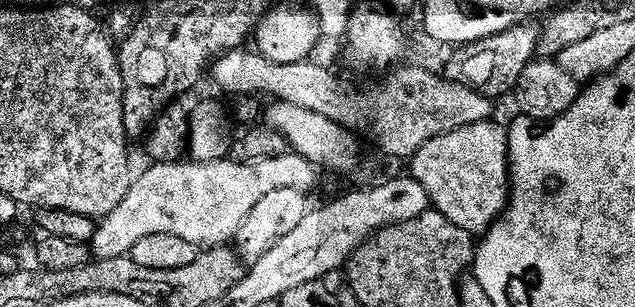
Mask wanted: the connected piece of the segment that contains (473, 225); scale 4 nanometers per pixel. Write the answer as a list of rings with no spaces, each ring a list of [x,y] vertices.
[[[495,123],[463,126],[441,134],[425,142],[409,160],[409,174],[425,186],[434,211],[472,234],[486,233],[503,215],[509,199],[507,128]]]

